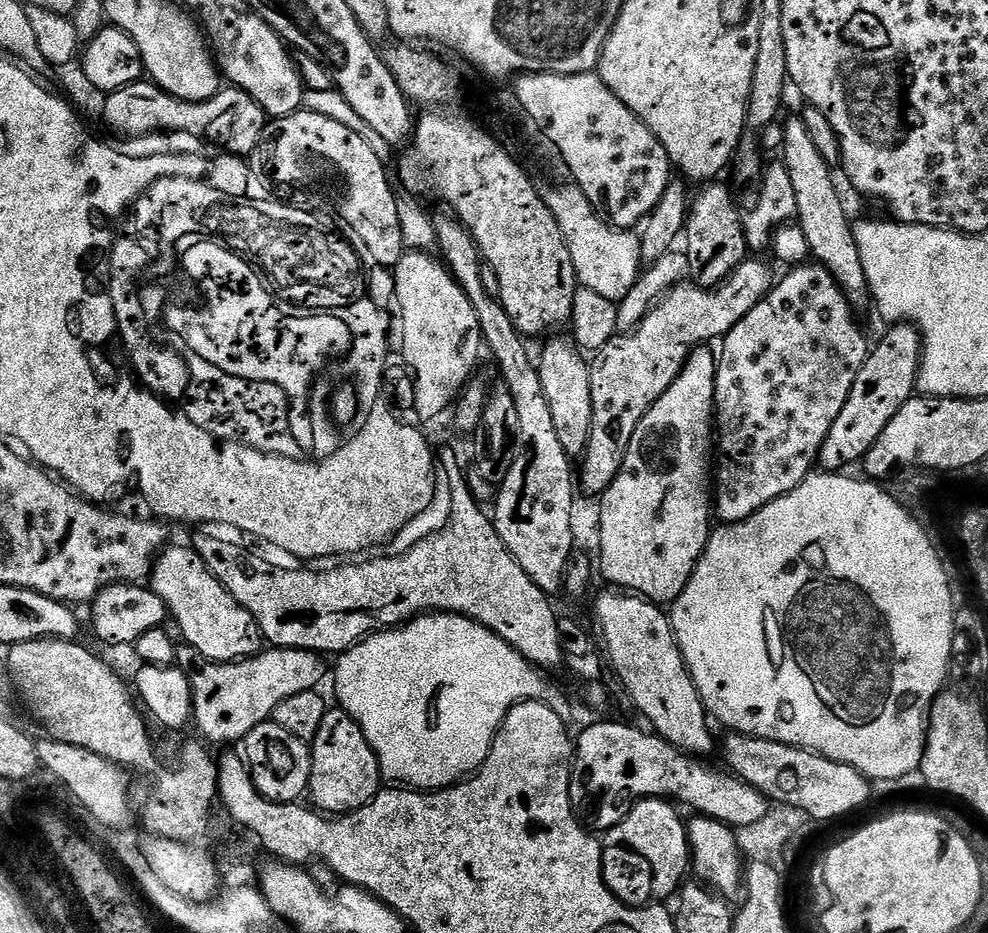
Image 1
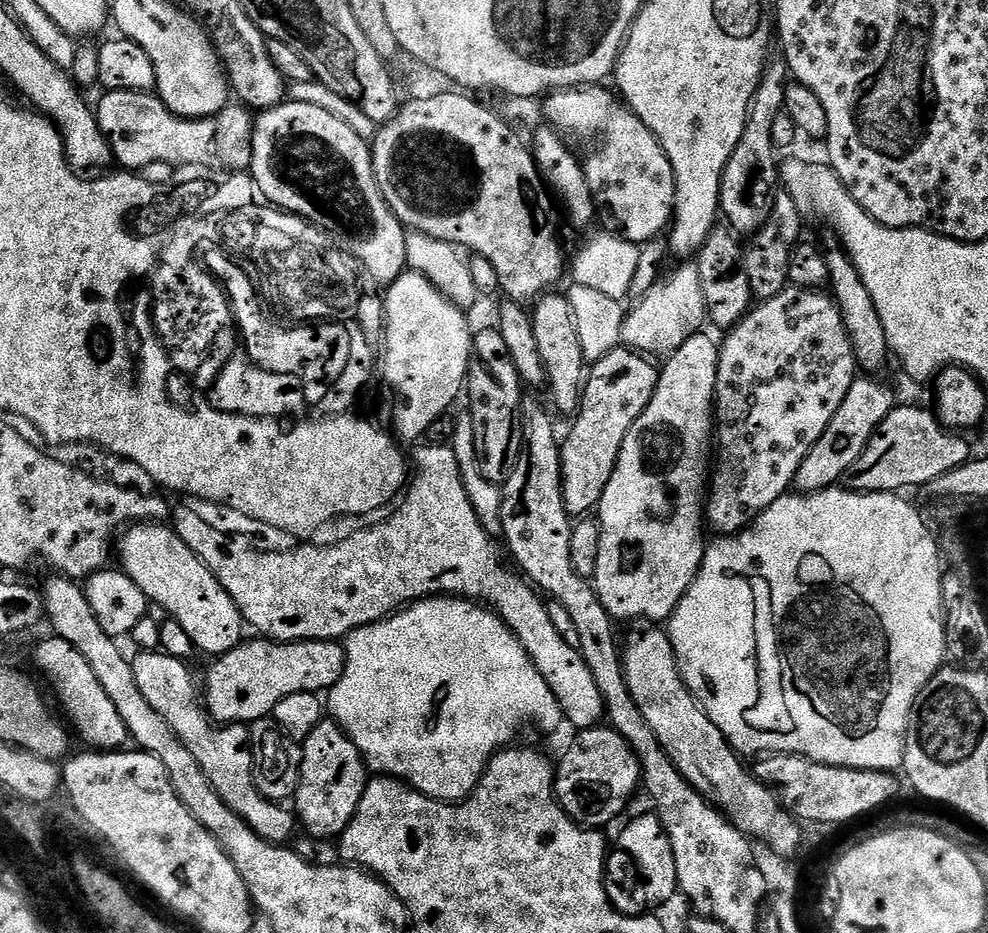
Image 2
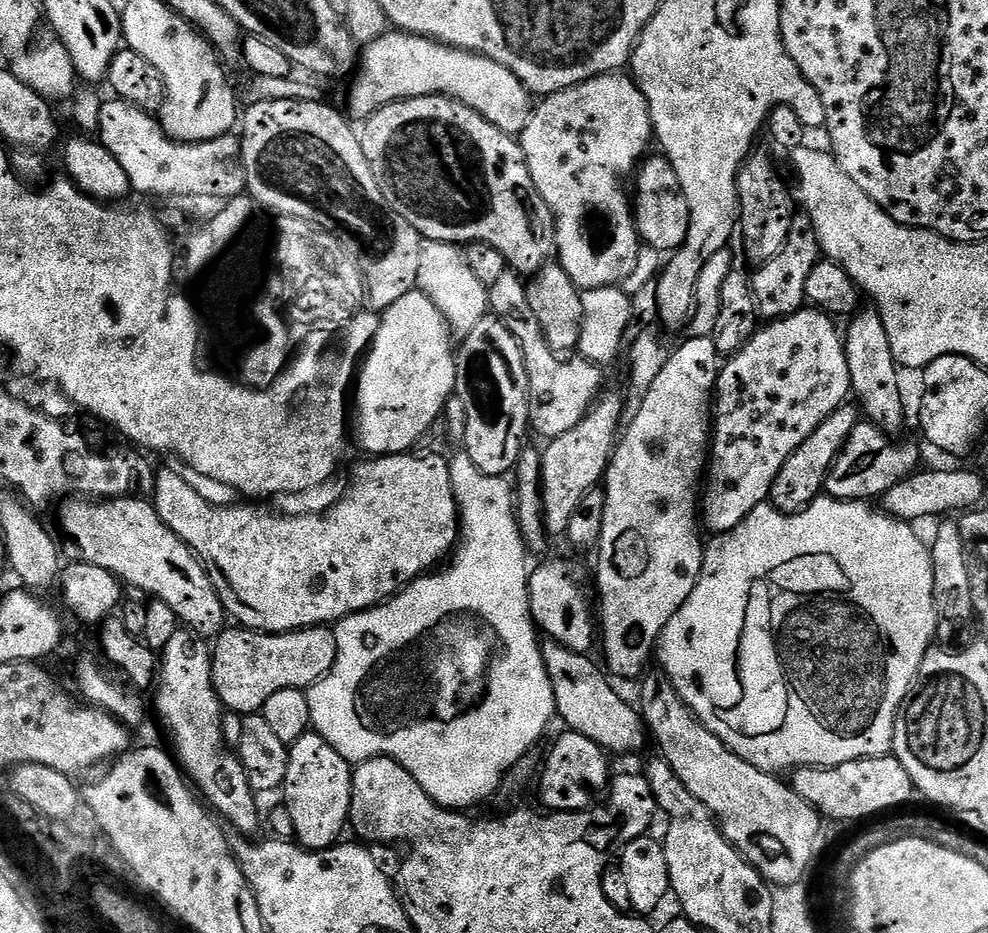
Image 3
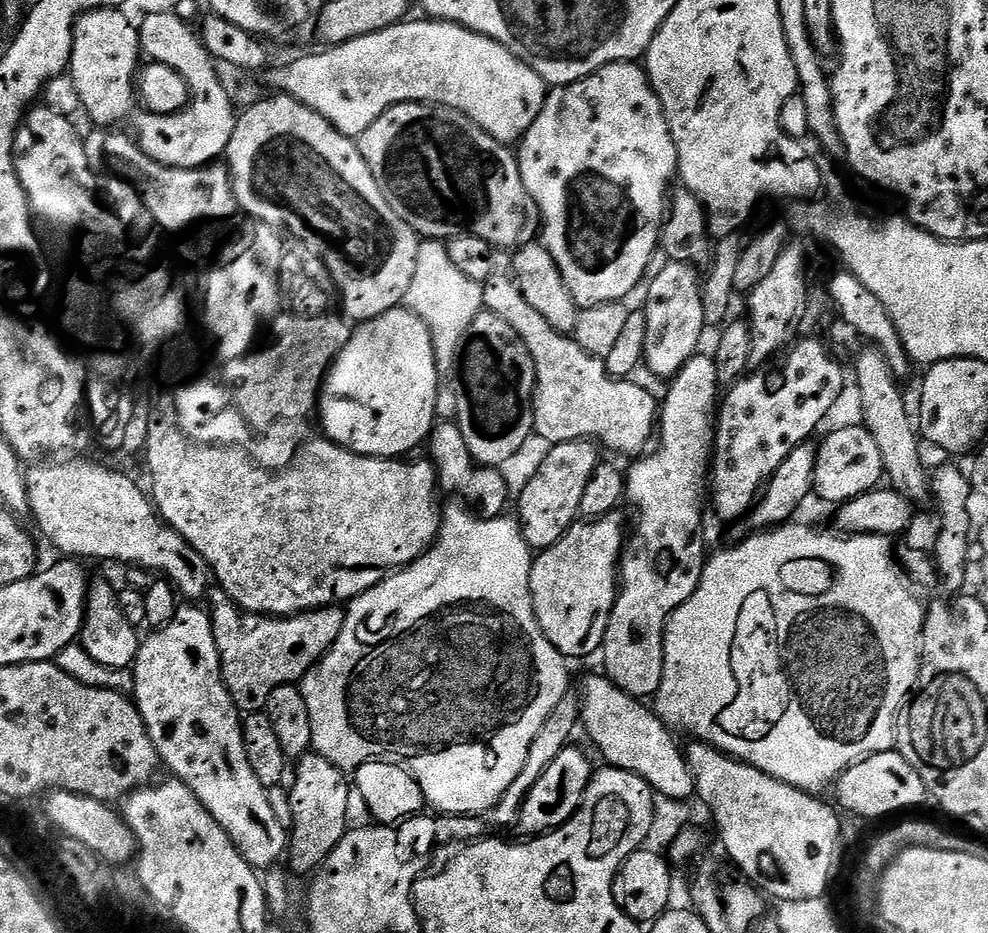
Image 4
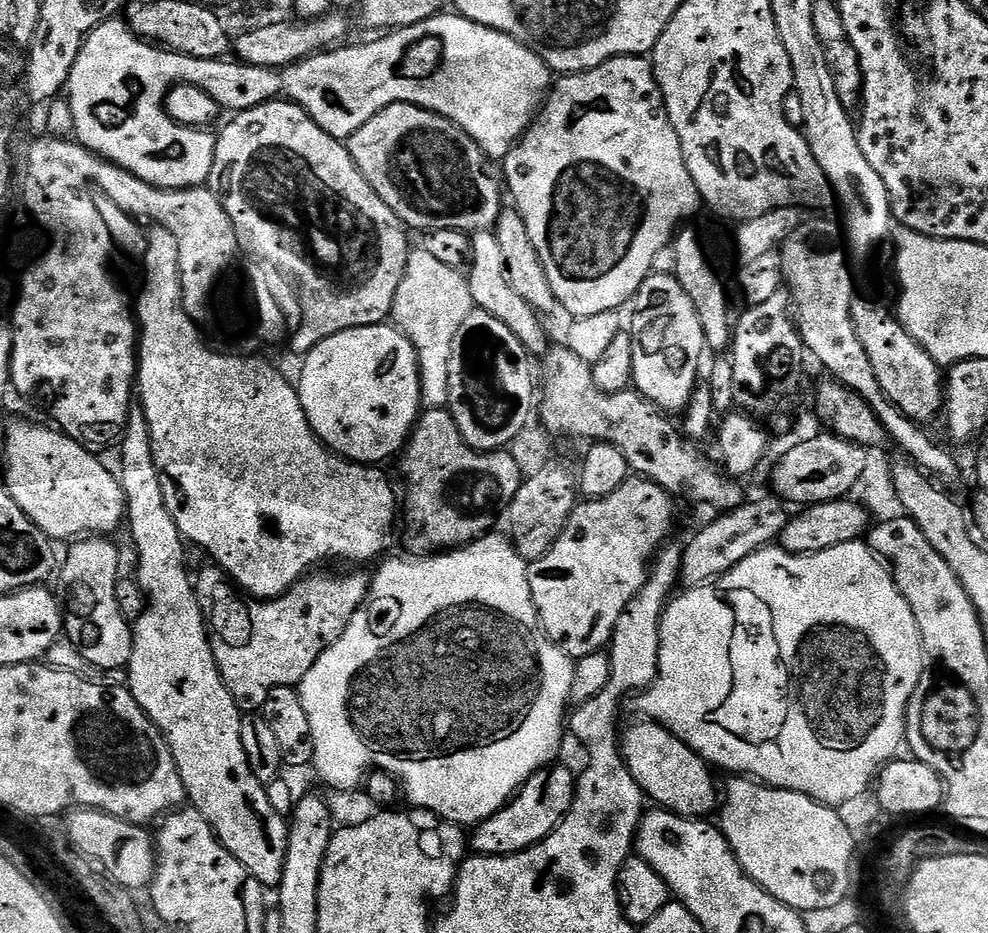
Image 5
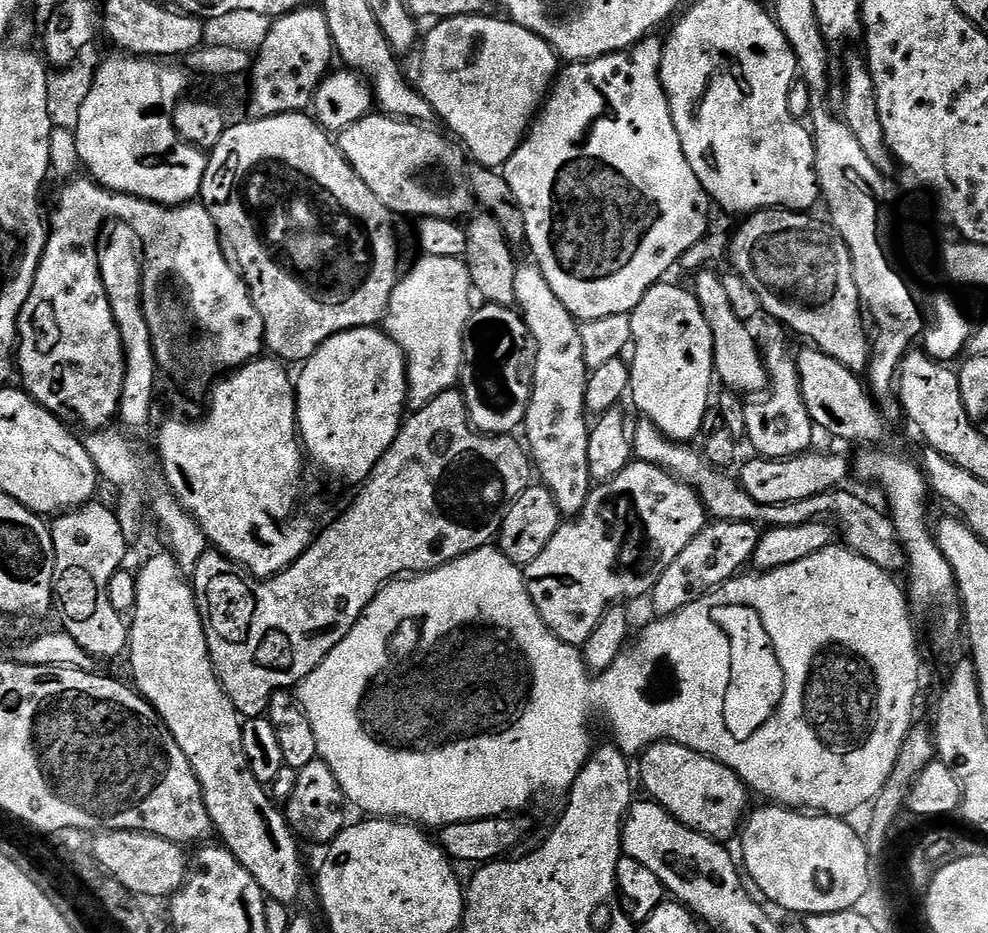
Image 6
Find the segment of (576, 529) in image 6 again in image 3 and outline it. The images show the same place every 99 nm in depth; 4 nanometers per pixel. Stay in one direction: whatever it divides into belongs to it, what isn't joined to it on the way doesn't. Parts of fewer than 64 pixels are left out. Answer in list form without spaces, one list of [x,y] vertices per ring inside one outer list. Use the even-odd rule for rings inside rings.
[[[556,560],[553,564],[544,564],[533,571],[528,578],[528,601],[532,607],[533,621],[539,631],[548,635],[549,641],[561,644],[575,652],[585,654],[593,650],[592,643],[598,640],[598,620],[594,615],[594,604],[588,601],[584,588],[572,577],[572,572]]]

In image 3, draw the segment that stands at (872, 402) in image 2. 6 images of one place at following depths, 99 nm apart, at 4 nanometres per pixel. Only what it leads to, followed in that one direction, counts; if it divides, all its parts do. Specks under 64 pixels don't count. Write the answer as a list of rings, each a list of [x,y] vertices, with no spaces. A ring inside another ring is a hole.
[[[841,406],[802,442],[794,454],[782,466],[778,478],[772,487],[771,499],[774,501],[776,508],[780,512],[803,512],[813,500],[817,499],[825,491],[828,482],[828,471],[832,468],[832,463],[838,458],[838,454],[846,446],[854,426],[858,423],[858,412],[855,407]],[[856,412],[857,416],[856,416]]]

